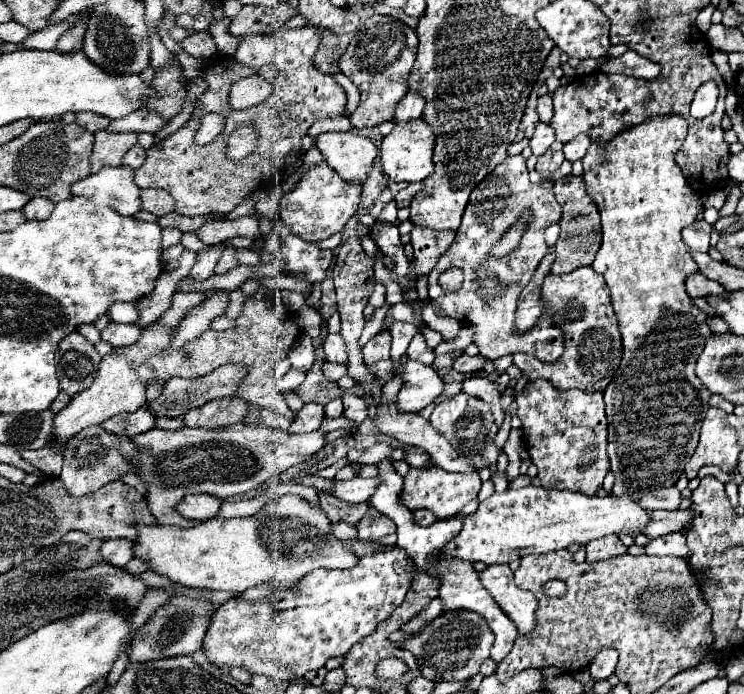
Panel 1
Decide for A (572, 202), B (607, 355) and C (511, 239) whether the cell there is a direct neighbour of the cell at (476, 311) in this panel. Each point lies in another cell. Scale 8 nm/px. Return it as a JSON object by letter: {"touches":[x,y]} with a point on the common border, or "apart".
{"A":{"touches":[558,203]},"B":{"touches":[564,342]},"C":{"touches":[504,235]}}

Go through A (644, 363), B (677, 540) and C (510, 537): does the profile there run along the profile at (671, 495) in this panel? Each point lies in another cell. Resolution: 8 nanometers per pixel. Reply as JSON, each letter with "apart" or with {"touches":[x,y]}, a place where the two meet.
{"A":{"touches":[653,489]},"B":"apart","C":{"touches":[643,506]}}

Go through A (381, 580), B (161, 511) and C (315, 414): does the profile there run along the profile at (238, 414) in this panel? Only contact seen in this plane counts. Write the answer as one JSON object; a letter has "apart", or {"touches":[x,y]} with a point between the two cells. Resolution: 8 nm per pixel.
{"A":"apart","B":{"touches":[213,428]},"C":"apart"}

